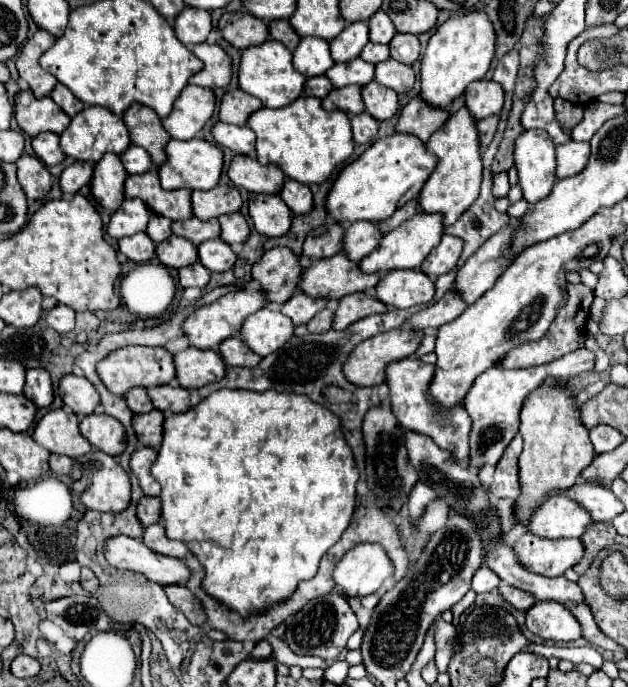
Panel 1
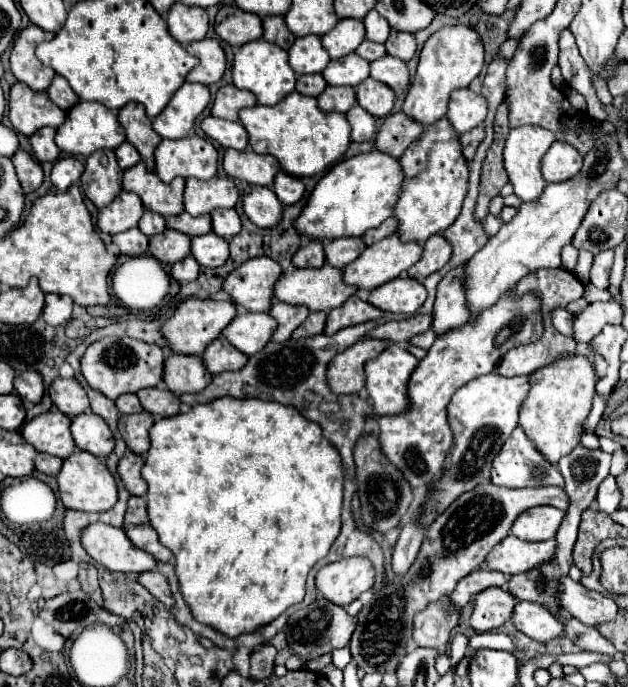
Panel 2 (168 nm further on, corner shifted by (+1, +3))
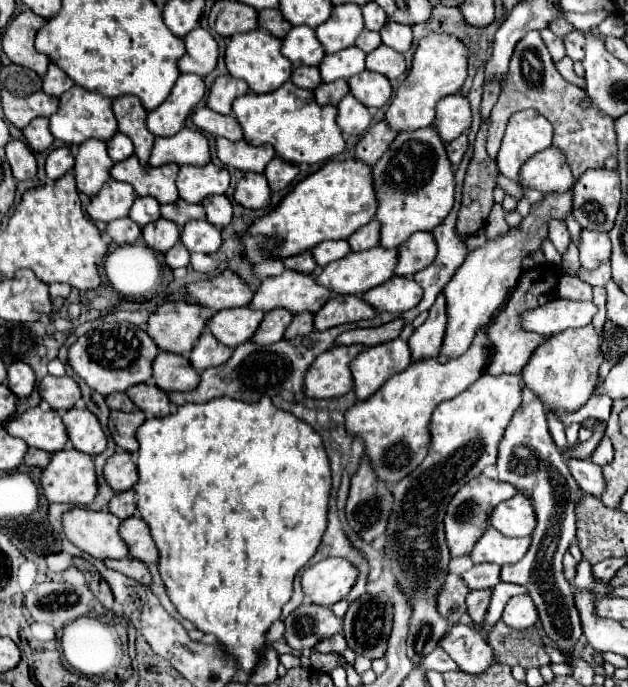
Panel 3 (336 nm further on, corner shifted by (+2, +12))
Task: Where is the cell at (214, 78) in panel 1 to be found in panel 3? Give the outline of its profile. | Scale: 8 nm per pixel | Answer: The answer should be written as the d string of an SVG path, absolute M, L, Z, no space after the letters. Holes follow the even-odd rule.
M194 28L186 38L186 54L178 60L180 72L192 72L198 76L206 76L216 68L218 60L218 44L204 28Z

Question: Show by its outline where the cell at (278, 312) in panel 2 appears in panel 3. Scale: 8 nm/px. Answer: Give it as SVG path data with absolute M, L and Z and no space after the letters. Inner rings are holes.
M272 310L272 312L266 312L264 320L260 322L260 328L256 330L256 334L252 336L250 342L256 342L256 344L274 344L274 342L280 342L282 336L284 336L284 330L288 328L292 320L292 314L290 312L282 312L282 310Z

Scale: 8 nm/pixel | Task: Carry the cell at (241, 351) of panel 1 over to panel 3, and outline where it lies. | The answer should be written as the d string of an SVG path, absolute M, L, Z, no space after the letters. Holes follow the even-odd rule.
M208 330L202 332L196 346L190 354L190 364L196 368L196 372L202 372L206 368L214 368L224 364L232 356L232 348L220 344Z

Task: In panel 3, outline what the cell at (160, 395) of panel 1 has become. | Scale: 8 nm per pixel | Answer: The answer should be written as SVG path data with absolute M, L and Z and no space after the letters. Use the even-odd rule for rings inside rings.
M136 384L128 388L128 396L134 406L152 416L168 416L170 414L170 400L166 392L162 392L154 384Z

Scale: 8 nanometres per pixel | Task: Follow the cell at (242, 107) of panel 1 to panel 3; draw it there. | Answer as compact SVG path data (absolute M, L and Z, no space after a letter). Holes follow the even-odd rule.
M218 76L210 88L206 106L218 114L230 114L232 100L244 94L248 94L248 84L244 80L232 76Z

